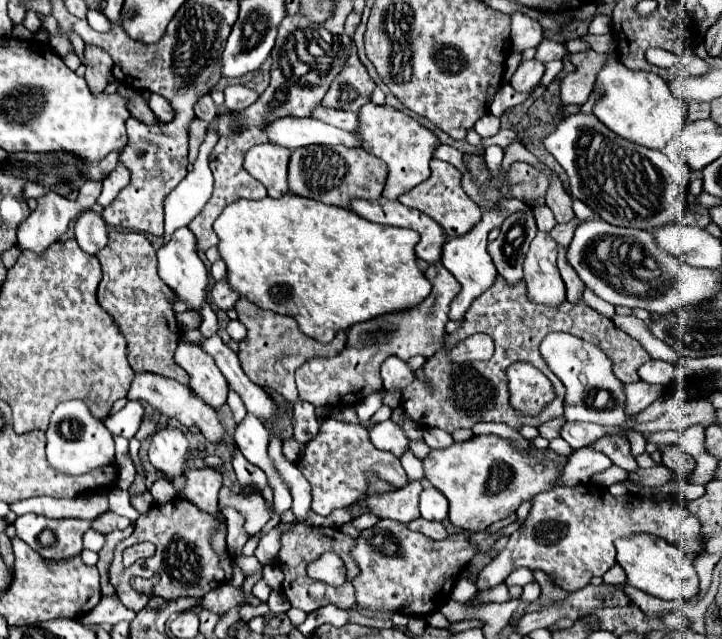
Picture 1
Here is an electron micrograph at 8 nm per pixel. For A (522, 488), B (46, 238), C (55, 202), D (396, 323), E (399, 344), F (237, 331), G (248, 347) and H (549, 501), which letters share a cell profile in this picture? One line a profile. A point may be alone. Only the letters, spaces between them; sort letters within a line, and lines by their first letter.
A
B C
D E
F
G
H

